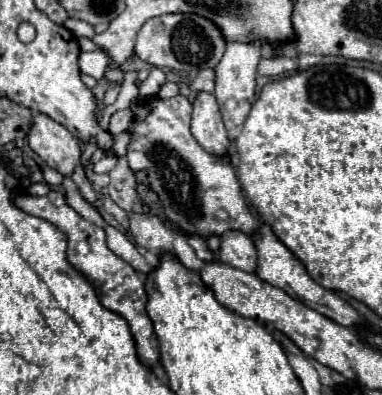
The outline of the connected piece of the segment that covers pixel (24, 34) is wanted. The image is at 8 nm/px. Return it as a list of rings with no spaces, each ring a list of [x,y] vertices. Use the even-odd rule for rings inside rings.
[[[22,22],[17,29],[17,36],[19,40],[24,41],[24,43],[30,43],[30,41],[33,41],[35,35],[35,28],[29,23]]]

